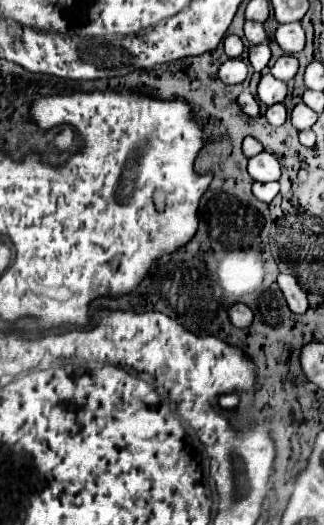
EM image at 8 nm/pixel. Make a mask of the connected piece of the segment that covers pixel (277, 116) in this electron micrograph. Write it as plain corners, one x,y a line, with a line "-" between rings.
275,103
275,105
271,105
269,109
267,109
267,121
271,123
271,125
275,125
275,127
279,127
279,125
283,125
285,123
285,105
283,103

